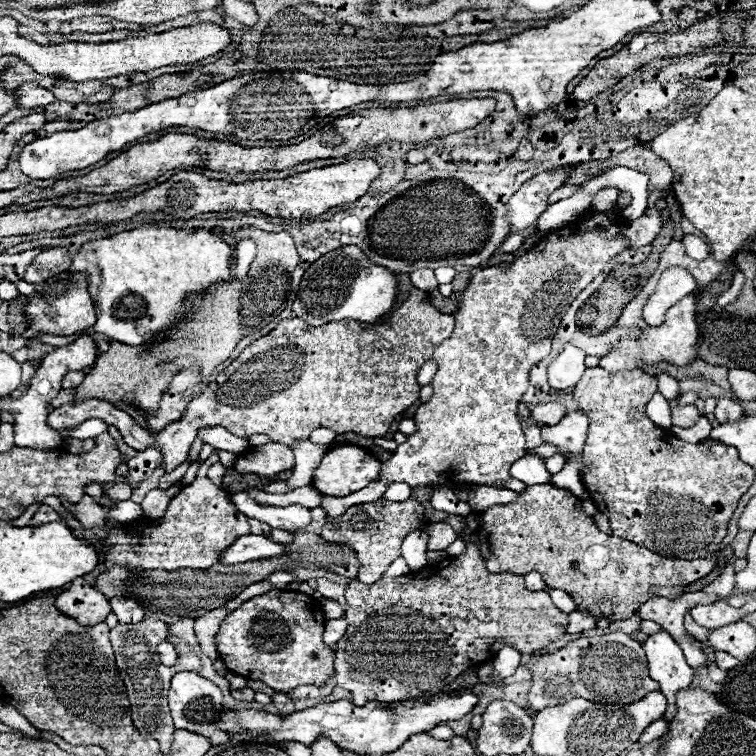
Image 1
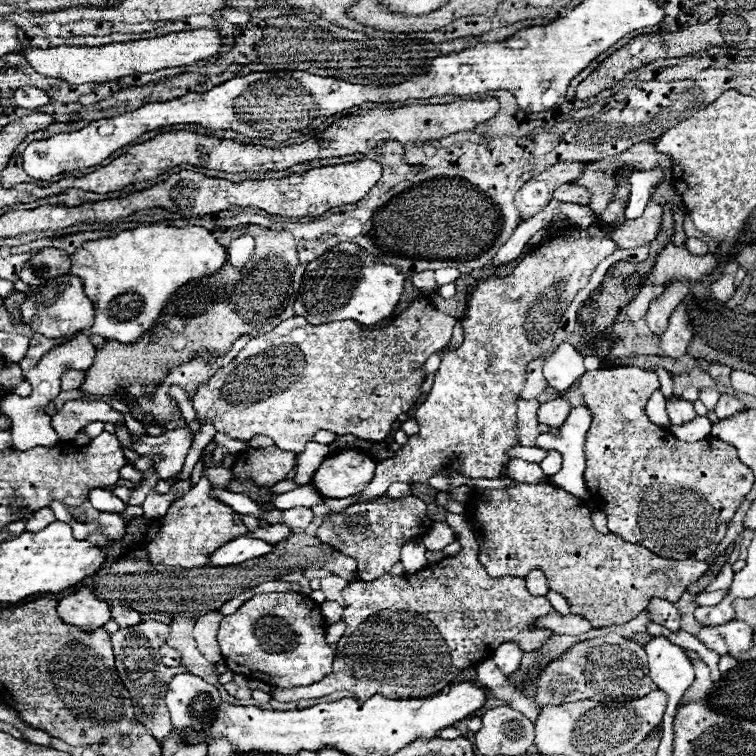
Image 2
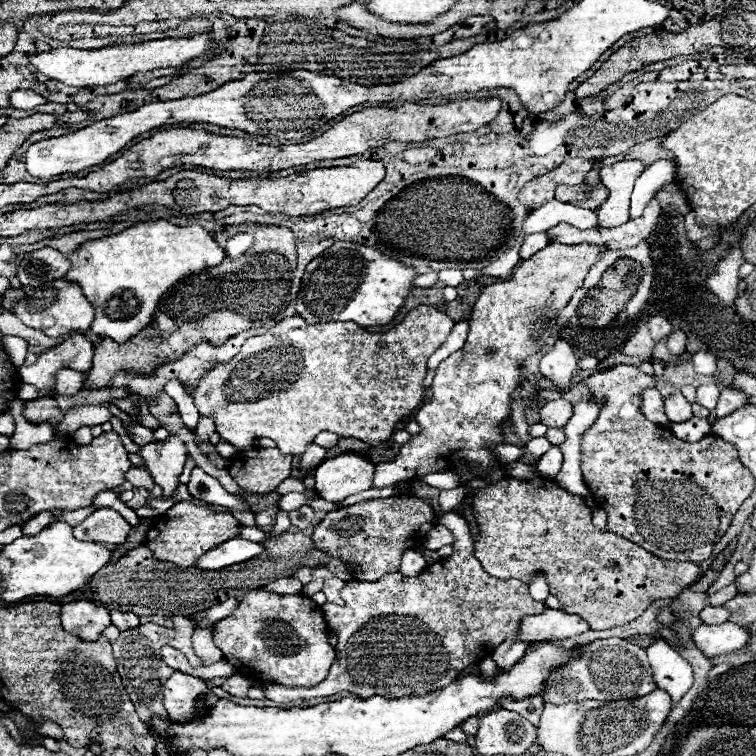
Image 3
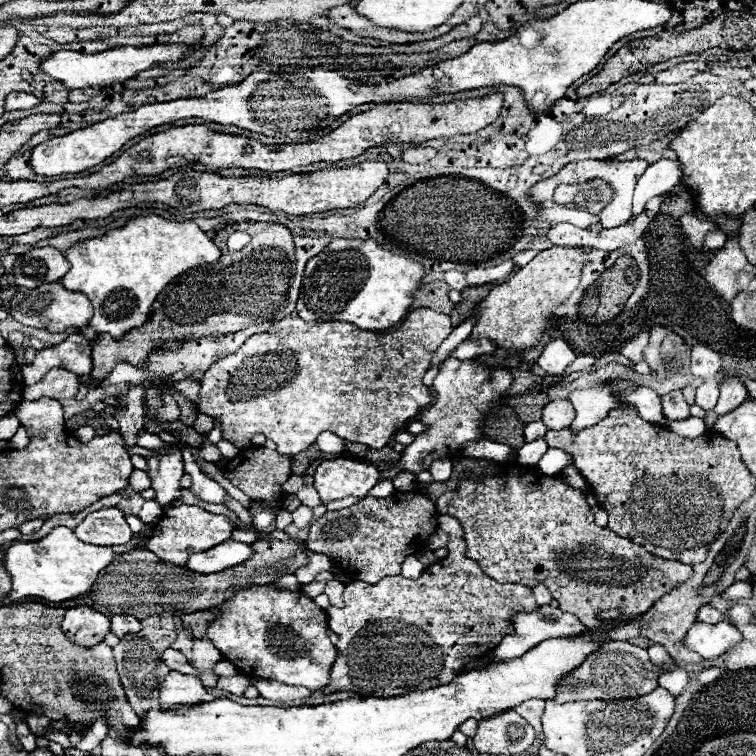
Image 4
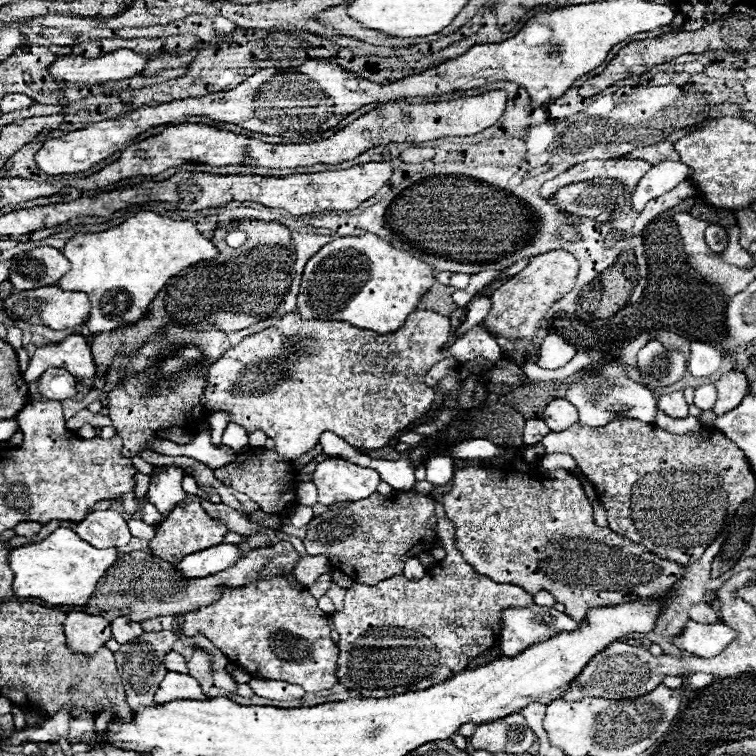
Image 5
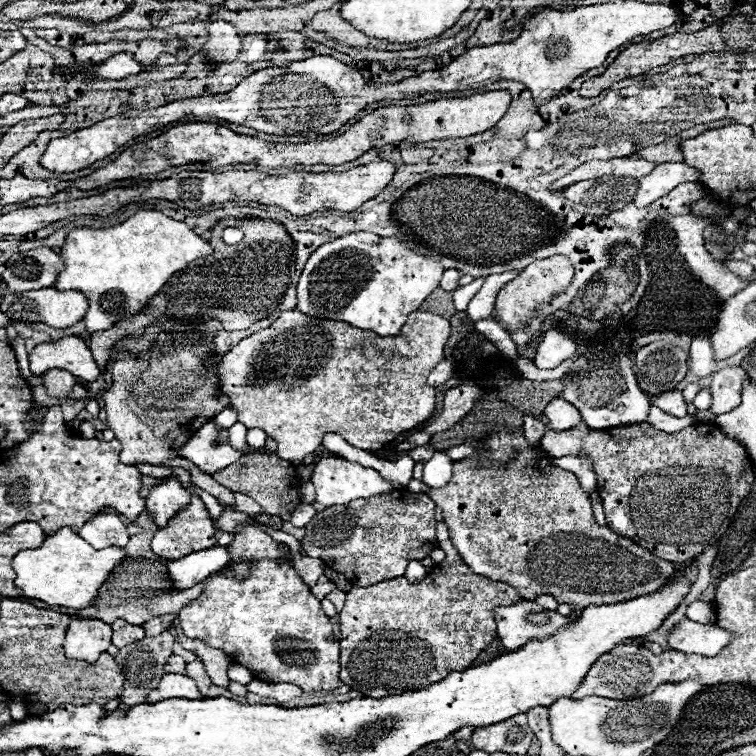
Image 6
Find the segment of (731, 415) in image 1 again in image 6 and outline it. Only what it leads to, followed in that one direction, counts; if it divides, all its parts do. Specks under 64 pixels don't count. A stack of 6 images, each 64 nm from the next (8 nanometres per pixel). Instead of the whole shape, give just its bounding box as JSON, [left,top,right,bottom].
[710,366,746,416]

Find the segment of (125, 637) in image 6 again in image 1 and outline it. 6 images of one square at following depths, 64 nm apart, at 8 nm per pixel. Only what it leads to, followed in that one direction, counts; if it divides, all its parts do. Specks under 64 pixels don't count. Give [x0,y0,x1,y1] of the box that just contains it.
[110,596,146,624]

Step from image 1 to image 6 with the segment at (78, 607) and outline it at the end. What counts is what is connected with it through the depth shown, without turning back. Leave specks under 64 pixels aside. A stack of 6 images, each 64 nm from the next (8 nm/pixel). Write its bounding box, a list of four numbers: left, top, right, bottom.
[64,616,112,662]

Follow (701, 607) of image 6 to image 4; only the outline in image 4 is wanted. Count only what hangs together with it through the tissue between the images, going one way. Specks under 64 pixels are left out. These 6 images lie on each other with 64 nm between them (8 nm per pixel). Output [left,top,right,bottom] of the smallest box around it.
[696,606,724,624]

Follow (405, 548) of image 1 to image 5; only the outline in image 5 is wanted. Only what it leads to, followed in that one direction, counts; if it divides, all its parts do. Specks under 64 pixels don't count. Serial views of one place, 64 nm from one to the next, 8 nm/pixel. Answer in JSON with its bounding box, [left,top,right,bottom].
[404,558,426,580]

